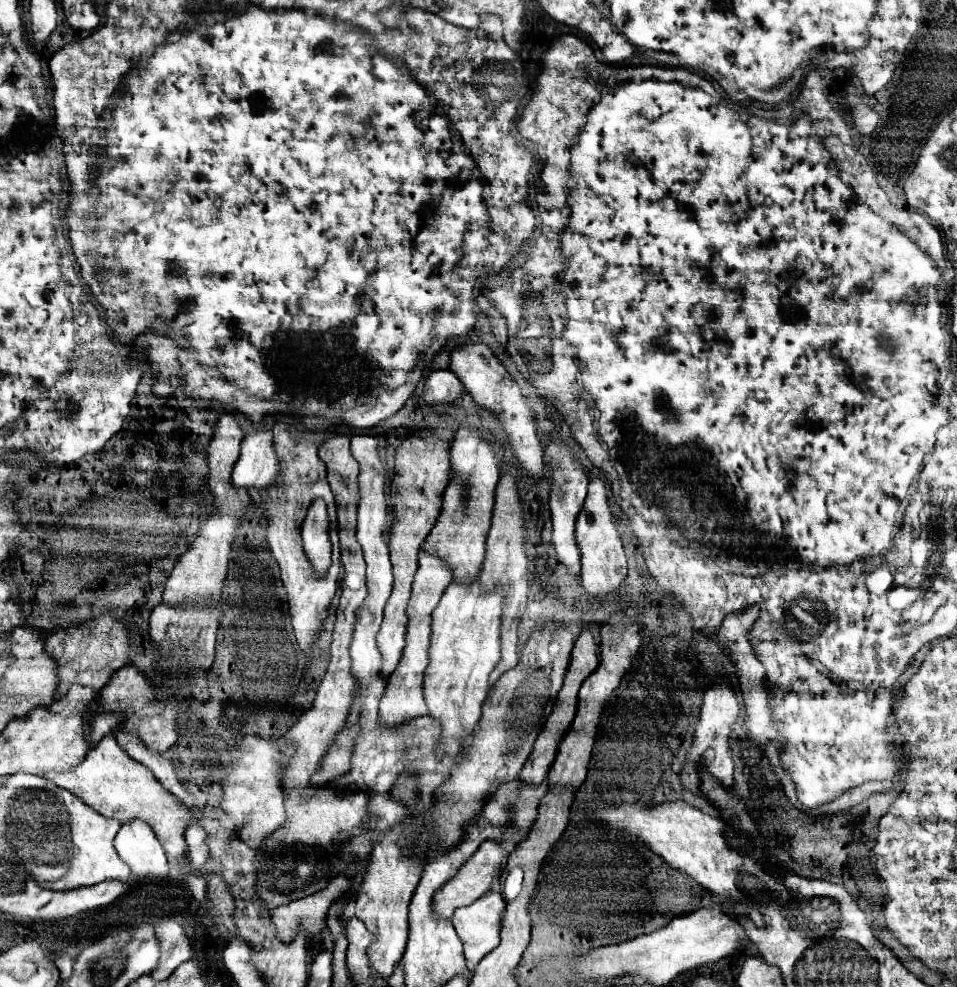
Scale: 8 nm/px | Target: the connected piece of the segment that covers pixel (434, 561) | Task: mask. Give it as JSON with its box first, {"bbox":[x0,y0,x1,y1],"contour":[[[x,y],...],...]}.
{"bbox":[380,546,452,724],"contour":[[[420,546],[420,560],[418,560],[418,572],[414,576],[412,584],[412,598],[408,602],[408,632],[406,632],[406,646],[402,652],[402,658],[388,678],[388,688],[380,700],[380,720],[384,724],[402,724],[402,720],[410,720],[422,714],[428,714],[426,700],[424,700],[424,672],[430,664],[428,652],[430,652],[430,634],[432,634],[432,610],[438,606],[442,592],[452,580],[450,566],[446,566],[444,560],[438,560],[438,556],[432,556],[424,546]]]}

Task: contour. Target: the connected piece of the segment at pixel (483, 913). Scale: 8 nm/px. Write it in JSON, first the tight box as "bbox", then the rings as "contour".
{"bbox":[452,890,504,966],"contour":[[[492,890],[474,904],[454,912],[452,924],[464,944],[464,956],[470,966],[476,966],[494,946],[498,946],[504,904],[502,894]]]}

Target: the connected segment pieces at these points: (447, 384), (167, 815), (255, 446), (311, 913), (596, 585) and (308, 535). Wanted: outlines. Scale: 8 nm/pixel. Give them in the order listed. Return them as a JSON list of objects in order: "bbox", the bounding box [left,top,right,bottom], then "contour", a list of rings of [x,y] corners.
[{"bbox":[424,370,462,404],"contour":[[[432,370],[424,384],[424,400],[428,404],[450,404],[456,402],[462,394],[460,380],[450,370]]]},{"bbox":[44,734,194,878],"contour":[[[106,734],[98,742],[98,746],[88,750],[86,758],[80,764],[70,768],[70,772],[46,772],[44,778],[54,782],[60,788],[70,790],[74,796],[78,796],[80,800],[90,804],[94,810],[98,810],[106,818],[120,820],[122,824],[128,820],[134,820],[134,818],[148,822],[166,850],[172,874],[180,876],[180,878],[188,874],[186,866],[182,864],[182,854],[186,848],[184,830],[194,816],[186,810],[184,804],[180,804],[168,790],[164,790],[156,782],[156,778],[152,776],[152,772],[146,766],[132,760],[116,744],[114,736]]]},{"bbox":[232,428,280,488],"contour":[[[260,428],[254,436],[244,436],[240,458],[234,464],[232,484],[236,488],[268,488],[280,474],[272,430]]]},{"bbox":[270,876,350,942],"contour":[[[338,876],[324,890],[316,894],[300,898],[300,900],[292,900],[286,906],[274,908],[270,916],[278,928],[280,940],[290,942],[296,936],[298,924],[304,924],[306,932],[312,936],[320,934],[326,928],[324,918],[328,914],[330,904],[348,890],[350,890],[350,880],[346,876]]]},{"bbox":[576,474,626,596],"contour":[[[590,474],[588,480],[590,480],[588,496],[584,500],[582,512],[578,514],[578,524],[576,524],[576,544],[582,556],[580,578],[586,592],[590,592],[592,596],[606,596],[608,592],[620,588],[622,580],[626,578],[626,556],[624,556],[620,532],[616,530],[616,522],[606,500],[604,480],[594,474]]]},{"bbox":[302,500,330,574],"contour":[[[324,500],[310,504],[302,522],[302,538],[306,540],[306,554],[318,574],[330,566],[330,540],[328,540],[328,514]]]}]

